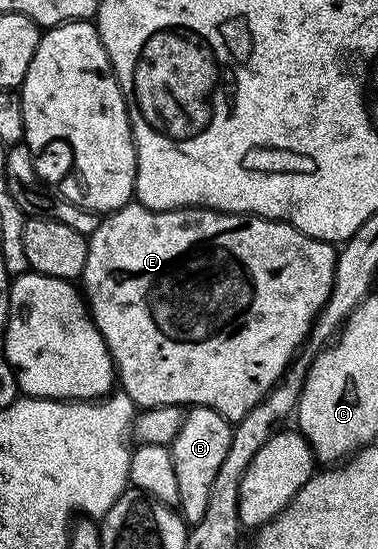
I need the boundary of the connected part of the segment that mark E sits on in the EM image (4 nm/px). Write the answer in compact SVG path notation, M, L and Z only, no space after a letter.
M130 203L114 213L102 216L97 222L97 229L88 234L87 240L87 263L80 276L80 280L85 281L83 296L93 322L113 357L116 380L125 388L122 389L124 396L133 400L134 406L141 409L154 409L160 405L202 405L214 409L230 423L241 421L243 415L247 415L247 411L251 411L251 407L260 403L286 376L290 368L289 360L296 355L297 348L307 341L318 311L325 306L325 301L329 298L338 255L338 250L330 242L315 239L293 225L288 225L286 221L254 217L247 213L222 213L204 207L158 211L140 203Z

